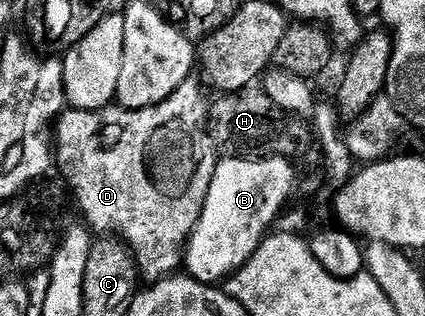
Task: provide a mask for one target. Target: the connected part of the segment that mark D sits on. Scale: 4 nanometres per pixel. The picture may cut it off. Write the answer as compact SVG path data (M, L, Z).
M183 82L161 104L140 110L127 110L118 104L103 110L67 108L56 118L53 127L53 158L57 170L67 177L87 217L86 225L96 235L118 236L126 242L140 275L148 283L169 278L184 265L187 241L205 208L209 184L213 184L217 151L209 125L209 98L203 95L204 87L196 82Z

